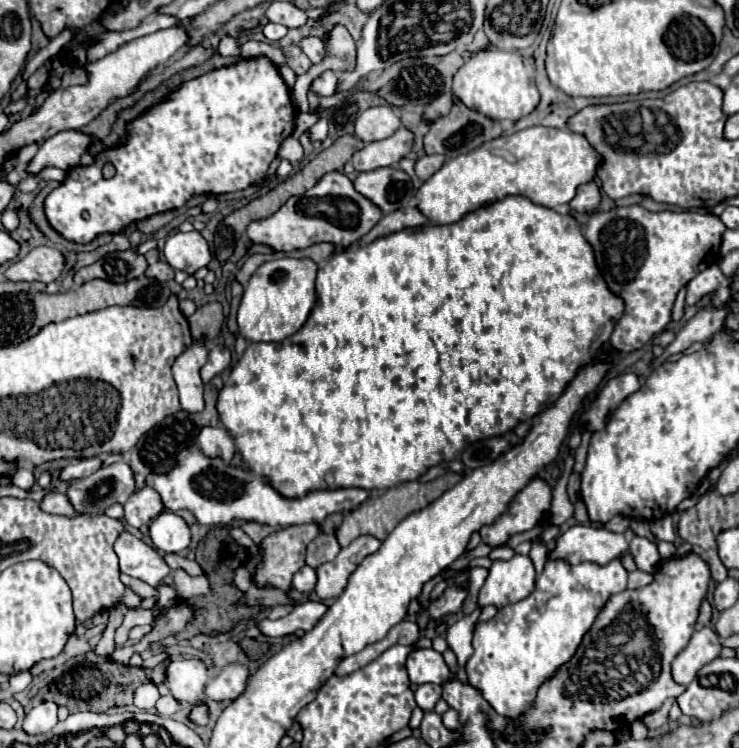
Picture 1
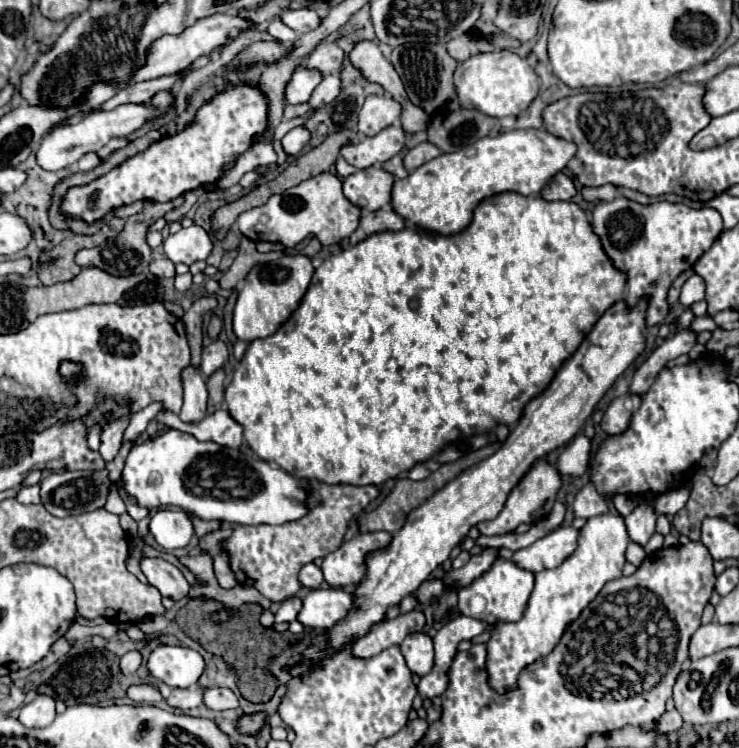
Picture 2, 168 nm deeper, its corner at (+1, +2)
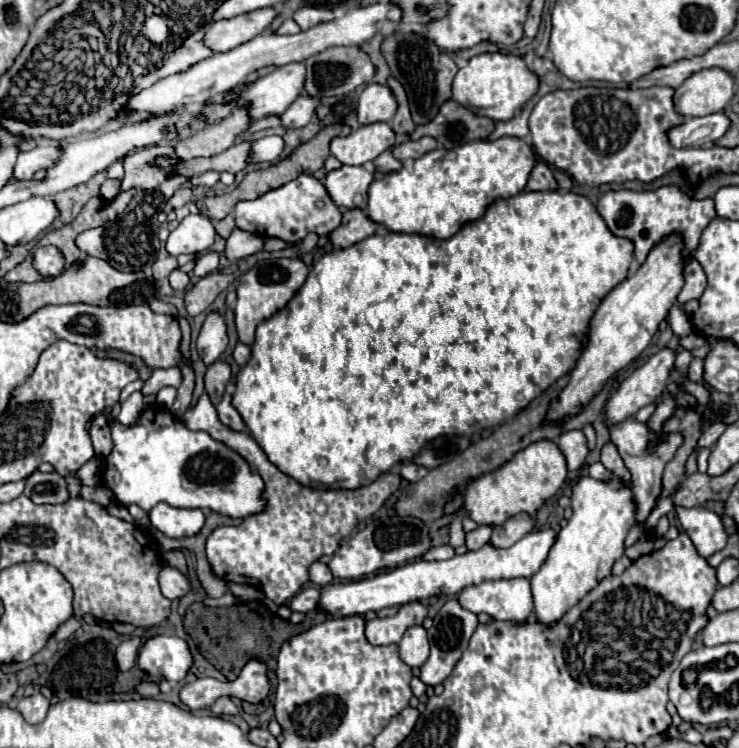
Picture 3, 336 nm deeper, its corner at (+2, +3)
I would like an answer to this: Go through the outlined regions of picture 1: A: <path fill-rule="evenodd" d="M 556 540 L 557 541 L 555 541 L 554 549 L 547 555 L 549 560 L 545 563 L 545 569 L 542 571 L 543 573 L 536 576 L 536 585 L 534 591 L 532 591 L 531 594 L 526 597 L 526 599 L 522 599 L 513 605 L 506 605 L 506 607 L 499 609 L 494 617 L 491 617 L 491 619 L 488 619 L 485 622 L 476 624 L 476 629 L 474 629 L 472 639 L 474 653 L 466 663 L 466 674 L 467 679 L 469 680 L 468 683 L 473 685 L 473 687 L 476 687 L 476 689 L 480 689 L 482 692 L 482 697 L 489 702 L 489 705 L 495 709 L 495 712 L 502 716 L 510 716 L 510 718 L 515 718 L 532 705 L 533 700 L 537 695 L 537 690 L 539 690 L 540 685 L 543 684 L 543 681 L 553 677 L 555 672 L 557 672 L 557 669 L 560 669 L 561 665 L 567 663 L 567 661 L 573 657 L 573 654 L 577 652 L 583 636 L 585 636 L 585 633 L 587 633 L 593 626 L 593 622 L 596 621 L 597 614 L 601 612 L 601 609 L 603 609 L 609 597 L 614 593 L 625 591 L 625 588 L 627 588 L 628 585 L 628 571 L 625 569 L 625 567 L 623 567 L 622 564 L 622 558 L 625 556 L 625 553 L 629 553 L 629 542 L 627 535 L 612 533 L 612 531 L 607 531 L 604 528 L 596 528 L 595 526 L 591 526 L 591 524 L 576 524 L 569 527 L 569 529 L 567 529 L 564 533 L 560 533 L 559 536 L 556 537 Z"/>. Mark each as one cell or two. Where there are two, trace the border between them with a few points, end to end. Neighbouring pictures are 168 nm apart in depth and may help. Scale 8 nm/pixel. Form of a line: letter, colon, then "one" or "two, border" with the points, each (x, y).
A: two, border (621, 558), (616, 557), (604, 564), (591, 560), (576, 564), (560, 559), (549, 560)

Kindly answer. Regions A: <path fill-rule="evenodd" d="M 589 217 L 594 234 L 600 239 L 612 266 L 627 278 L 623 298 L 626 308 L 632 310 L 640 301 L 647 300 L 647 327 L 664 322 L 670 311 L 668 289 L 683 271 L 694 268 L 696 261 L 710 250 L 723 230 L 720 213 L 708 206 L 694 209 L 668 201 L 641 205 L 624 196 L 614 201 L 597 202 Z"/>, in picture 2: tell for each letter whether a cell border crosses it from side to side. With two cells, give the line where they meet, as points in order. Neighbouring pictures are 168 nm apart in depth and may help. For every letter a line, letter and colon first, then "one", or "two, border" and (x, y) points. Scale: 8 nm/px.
A: one

